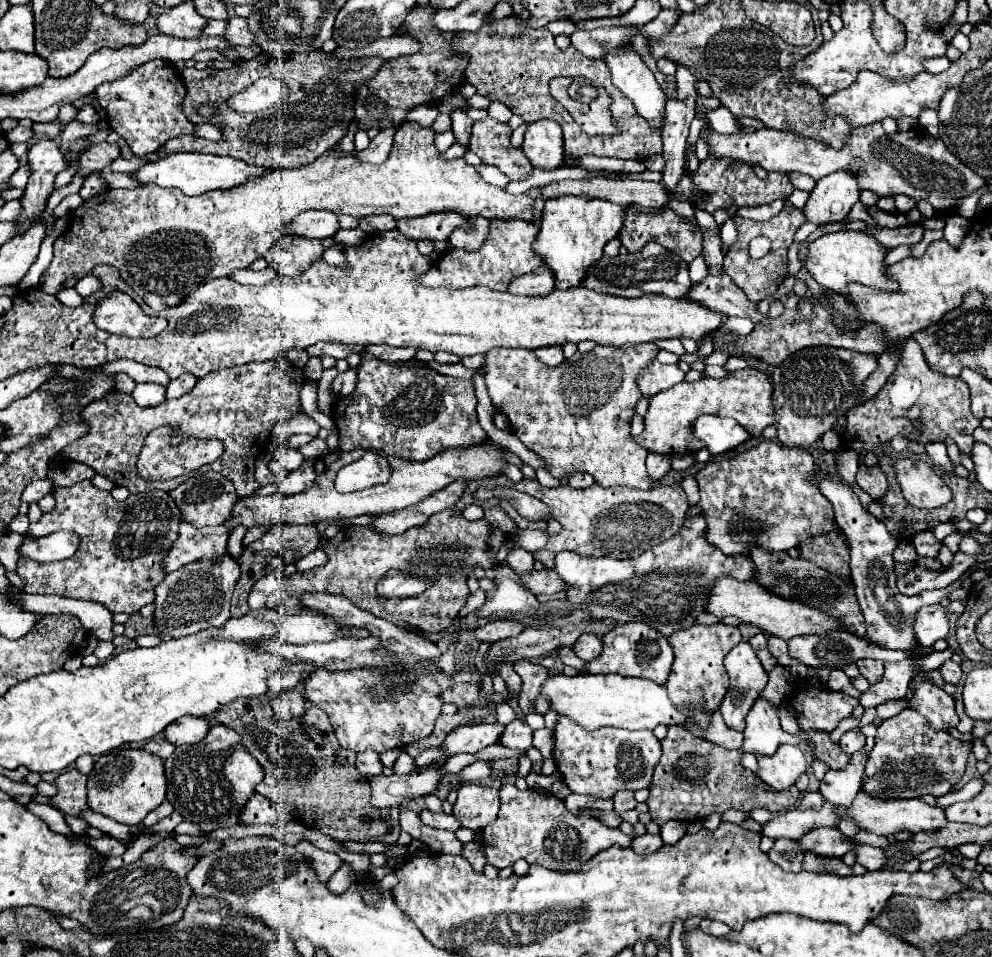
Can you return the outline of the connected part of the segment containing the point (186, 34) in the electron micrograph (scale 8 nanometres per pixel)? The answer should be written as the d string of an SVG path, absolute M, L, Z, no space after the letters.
M186 1L182 5L176 5L176 7L164 11L158 17L158 29L160 29L160 33L182 37L182 39L200 37L206 25L208 25L208 19L202 17L196 11L196 7L194 7L192 1Z

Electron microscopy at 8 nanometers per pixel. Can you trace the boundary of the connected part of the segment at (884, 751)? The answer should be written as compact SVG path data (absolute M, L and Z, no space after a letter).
M904 709L896 717L882 721L878 727L876 745L868 753L864 765L862 791L874 799L910 799L924 795L942 797L960 783L970 751L970 741L958 741L948 733L932 731L924 717L912 709Z

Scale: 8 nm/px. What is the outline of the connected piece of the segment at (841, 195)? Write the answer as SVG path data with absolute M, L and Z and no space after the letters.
M858 159L854 163L854 167L834 171L830 175L822 177L816 183L814 191L810 193L808 203L804 205L806 219L814 221L818 225L826 225L826 223L844 219L860 197L856 171L860 171L862 167L864 167L864 163Z

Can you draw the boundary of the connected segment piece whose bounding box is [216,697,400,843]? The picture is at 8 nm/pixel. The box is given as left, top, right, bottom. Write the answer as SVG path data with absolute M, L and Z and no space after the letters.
M236 699L218 709L216 721L236 729L250 753L264 767L264 779L256 785L256 793L294 807L294 819L316 829L334 841L382 841L396 843L400 835L400 807L378 809L370 803L370 783L356 769L356 753L338 745L332 725L318 707L306 709L302 717L280 721L268 701Z

